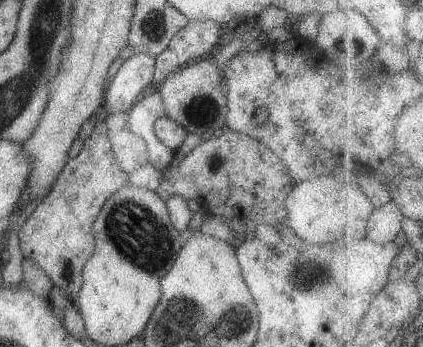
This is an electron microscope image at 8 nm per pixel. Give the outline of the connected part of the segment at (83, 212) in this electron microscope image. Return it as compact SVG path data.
M104 121L95 122L91 135L82 141L79 153L67 160L50 191L18 229L23 261L35 263L35 267L51 279L52 285L59 287L73 303L82 284L83 265L95 247L91 225L103 203L121 187L128 185L127 174L113 157Z

